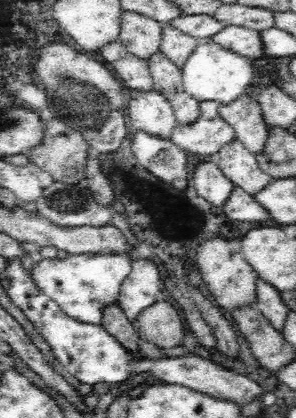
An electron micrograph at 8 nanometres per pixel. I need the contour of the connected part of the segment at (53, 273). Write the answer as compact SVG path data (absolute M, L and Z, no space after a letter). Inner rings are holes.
M103 253L68 255L63 260L43 258L35 263L31 274L35 285L38 285L47 297L56 301L69 317L99 325L101 324L101 307L109 303L118 304L121 283L131 274L133 262L130 255Z

